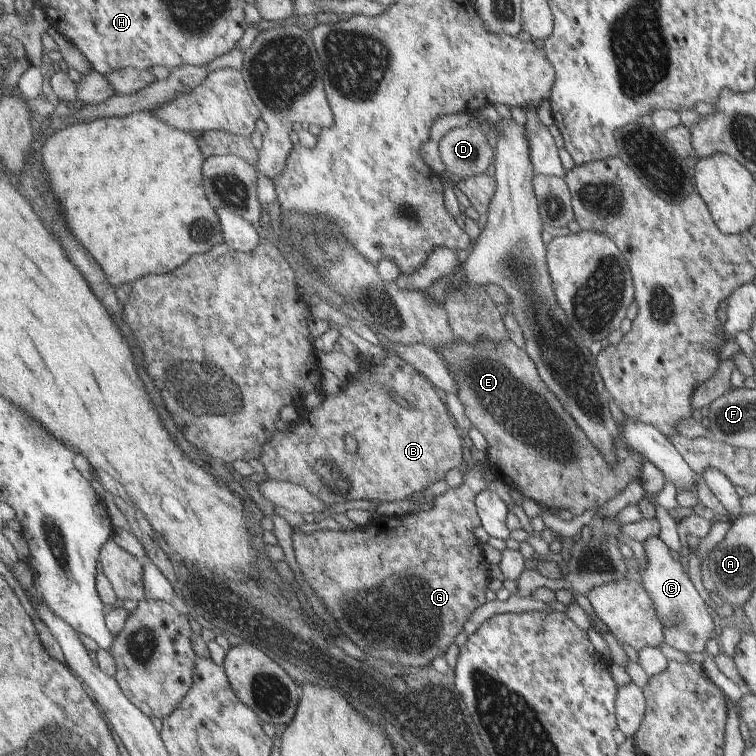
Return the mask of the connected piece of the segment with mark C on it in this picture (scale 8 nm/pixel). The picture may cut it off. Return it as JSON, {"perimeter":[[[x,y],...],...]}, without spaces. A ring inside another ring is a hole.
{"perimeter":[[[657,535],[641,541],[645,552],[645,566],[638,570],[640,585],[649,594],[656,617],[663,624],[665,644],[675,649],[699,648],[703,651],[705,640],[713,637],[713,620],[707,614],[707,606],[697,593],[697,582],[693,582],[693,574],[685,570],[685,566],[677,558],[673,558],[673,546],[665,542],[665,538]]]}

